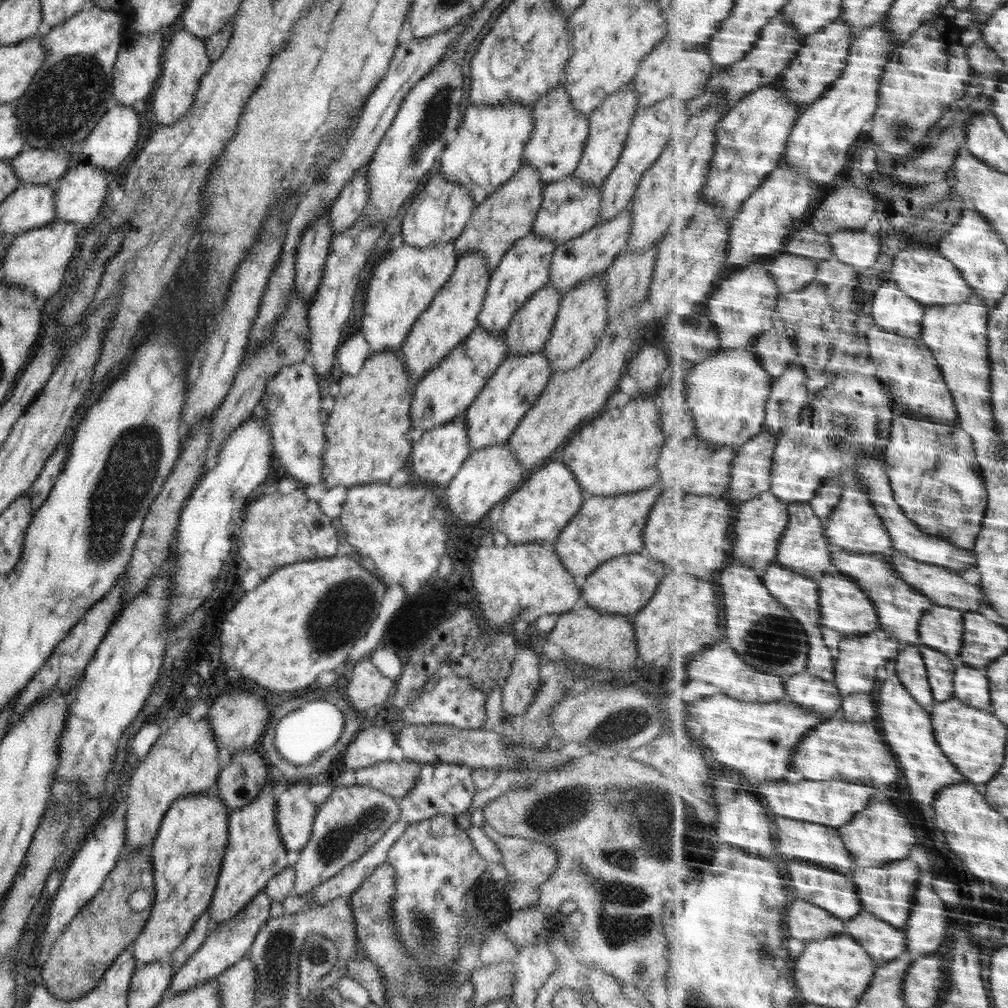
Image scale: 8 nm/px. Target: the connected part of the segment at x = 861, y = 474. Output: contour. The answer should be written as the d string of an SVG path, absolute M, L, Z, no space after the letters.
M878 453L875 457L868 457L865 463L860 463L855 468L854 475L862 482L865 482L867 488L870 488L867 490L867 494L869 494L878 514L886 523L886 529L890 531L890 535L894 536L894 547L897 551L901 551L918 561L943 566L956 572L977 568L979 563L976 550L958 547L946 539L928 535L925 531L922 531L922 528L913 519L906 516L905 510L895 498L889 470L887 469L886 454Z

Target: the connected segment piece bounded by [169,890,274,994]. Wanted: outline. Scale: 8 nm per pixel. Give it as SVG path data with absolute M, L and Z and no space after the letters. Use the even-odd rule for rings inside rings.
M263 890L260 891L246 905L239 914L235 914L224 923L213 925L206 940L199 946L191 957L174 972L169 984L172 994L182 994L197 984L202 984L208 980L215 979L219 974L222 974L226 969L229 969L234 963L241 961L248 954L250 947L253 945L255 936L261 926L268 920L270 904L274 901Z

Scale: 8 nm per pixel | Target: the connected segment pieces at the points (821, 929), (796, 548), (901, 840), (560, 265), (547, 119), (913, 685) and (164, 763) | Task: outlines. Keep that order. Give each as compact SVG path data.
M806 900L794 902L788 916L788 932L798 940L819 941L848 934L846 921Z
M810 502L790 503L789 509L790 528L786 530L786 534L782 538L782 546L779 547L780 552L778 552L778 564L821 580L827 572L833 570L835 553L838 551L833 548L828 539L827 520L816 514Z
M877 802L874 806L858 813L858 818L850 826L840 828L841 837L846 838L846 848L856 856L860 866L884 866L892 860L908 858L912 848L918 844L916 830L906 816L892 802Z
M629 209L619 212L612 220L594 225L584 234L558 245L553 252L549 266L548 283L561 294L572 290L579 282L599 276L614 262L614 259L627 246L630 236L631 212Z
M558 84L558 87L541 96L530 110L532 110L530 117L532 117L534 129L522 151L523 164L529 164L535 168L544 185L562 181L577 170L588 138L590 121L588 121L588 117L574 111L574 107L566 95L564 84Z
M910 646L900 654L898 674L902 674L902 682L906 682L906 688L914 694L914 698L918 698L928 712L934 712L936 698L928 680L928 668L920 646Z
M183 714L166 730L166 734L158 737L128 784L124 798L125 851L140 851L143 855L151 853L159 826L170 805L178 798L210 793L215 788L220 772L219 749L207 716L192 721L188 714Z

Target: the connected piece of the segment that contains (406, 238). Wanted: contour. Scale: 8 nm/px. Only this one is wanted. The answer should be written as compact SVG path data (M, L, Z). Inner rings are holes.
M441 172L435 173L420 190L420 194L409 201L400 226L403 242L416 248L428 248L441 242L453 242L470 220L475 208L475 200L466 187L462 187L460 183L446 181Z

